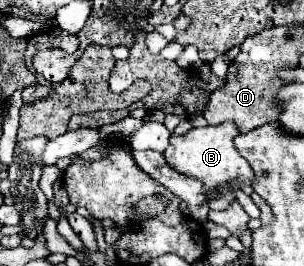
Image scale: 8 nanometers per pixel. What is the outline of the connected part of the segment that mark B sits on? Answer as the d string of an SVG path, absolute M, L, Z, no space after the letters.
M222 123L222 125L206 125L206 127L194 127L190 129L186 135L172 135L170 137L170 147L166 149L166 163L178 171L180 175L186 175L186 177L194 177L198 181L202 181L204 185L204 195L206 195L206 201L208 201L208 207L210 203L214 203L214 207L210 209L216 209L216 211L224 211L232 201L236 201L234 197L234 191L236 189L242 189L244 185L252 185L254 183L254 173L252 173L252 167L248 165L248 161L236 151L234 147L234 141L232 137L238 135L238 129L232 125L232 123Z

